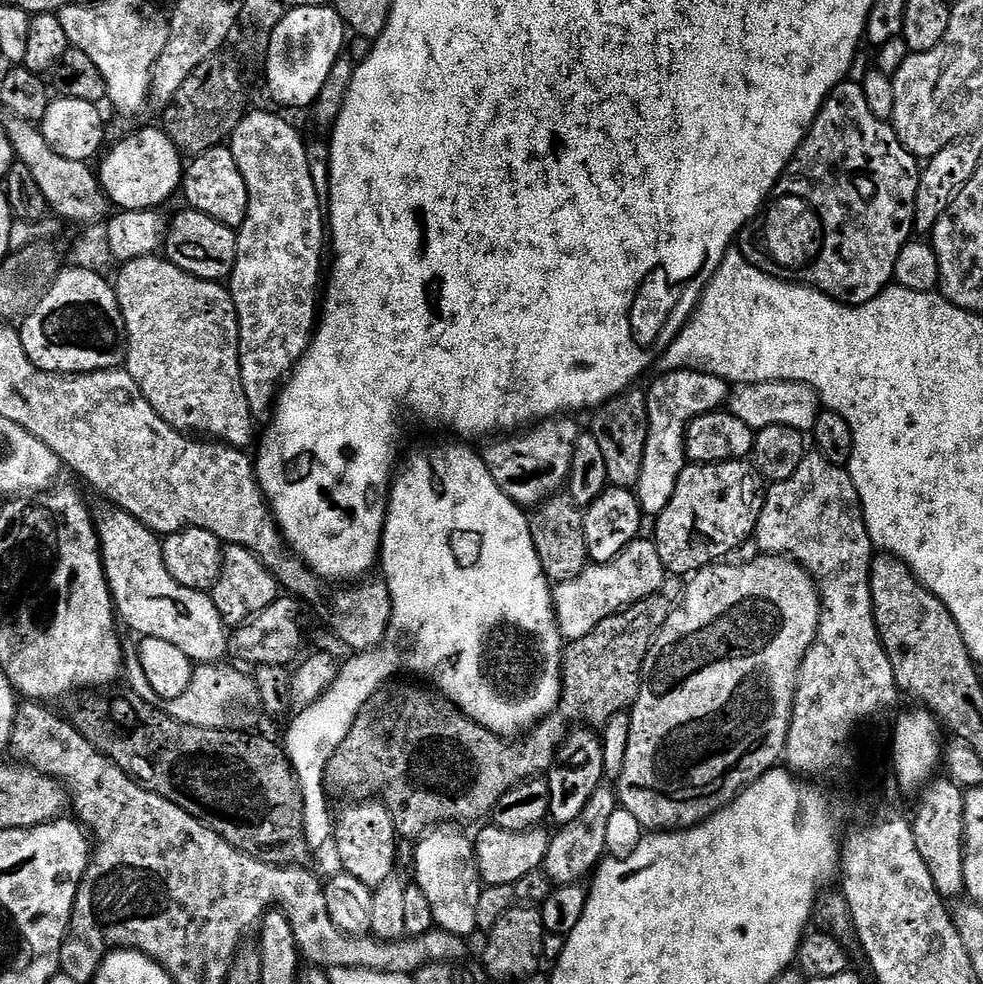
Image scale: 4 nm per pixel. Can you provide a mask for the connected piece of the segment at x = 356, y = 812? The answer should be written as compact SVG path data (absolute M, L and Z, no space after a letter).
M356 802L348 807L352 808L340 812L336 821L334 852L347 875L358 878L375 890L393 879L392 867L396 864L398 843L396 828L390 813L378 802Z

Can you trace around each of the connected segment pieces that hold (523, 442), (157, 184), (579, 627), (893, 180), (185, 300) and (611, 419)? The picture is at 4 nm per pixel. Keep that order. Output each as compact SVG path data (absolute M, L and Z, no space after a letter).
M549 418L529 427L523 434L489 443L492 445L483 449L484 464L490 470L494 482L498 482L500 489L521 508L535 509L551 500L567 485L574 462L574 446L582 435L582 428L572 420L575 419Z
M163 127L144 128L141 132L136 132L133 136L128 136L125 140L120 140L112 149L107 149L103 157L104 165L98 168L98 179L101 189L109 201L112 200L117 205L117 209L125 212L146 212L159 209L159 204L164 204L172 195L177 195L182 184L182 153L176 149L174 142L168 137Z
M637 538L616 560L608 564L592 564L584 569L584 573L570 582L562 582L555 585L552 590L552 605L556 607L556 620L560 623L560 634L565 641L571 642L581 640L590 634L590 630L601 627L606 618L624 611L626 608L645 600L651 596L657 595L666 579L664 563L662 558L658 558L658 550L651 539Z
M845 82L837 86L829 94L828 99L824 101L824 105L820 107L820 113L817 114L812 127L808 130L808 136L800 143L800 149L796 151L792 161L788 163L788 169L780 177L771 194L776 199L776 202L780 202L780 204L782 202L791 202L796 208L811 208L814 213L816 220L816 252L812 252L812 264L810 264L810 270L808 270L808 276L806 276L806 282L810 282L810 288L824 296L829 296L831 300L836 300L839 304L855 306L870 302L879 292L883 292L885 288L893 283L895 260L914 236L915 196L918 194L921 171L922 168L917 157L910 156L908 151L904 149L902 142L896 137L896 130L891 123L874 118L874 113L870 111L870 105L866 103L866 94L863 87L859 83Z
M160 254L125 260L119 265L120 273L114 279L118 306L122 310L122 318L126 322L126 370L134 378L134 382L142 390L146 402L154 406L156 413L164 419L171 428L185 434L199 434L204 438L215 438L231 447L241 450L247 449L252 440L252 419L254 413L250 402L246 398L246 390L242 386L242 370L240 369L240 331L238 330L238 318L234 310L231 291L223 283L214 280L203 280L194 274L186 274L186 270L178 270L167 258Z
M629 390L622 396L615 396L595 413L590 435L598 438L598 447L606 458L606 474L609 485L613 488L635 489L640 484L642 474L642 458L646 454L646 438L648 437L648 397L643 391Z

